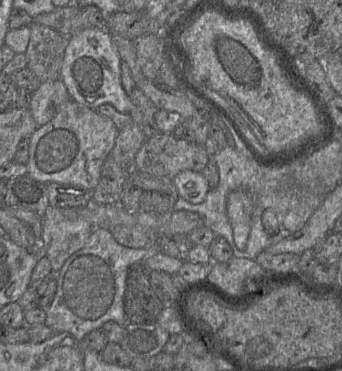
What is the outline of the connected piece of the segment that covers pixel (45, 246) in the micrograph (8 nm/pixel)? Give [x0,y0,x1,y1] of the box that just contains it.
[40,205,93,273]

